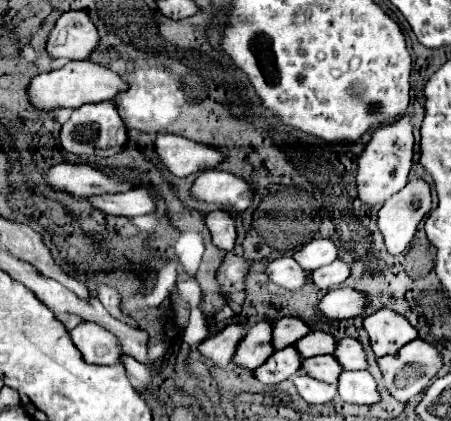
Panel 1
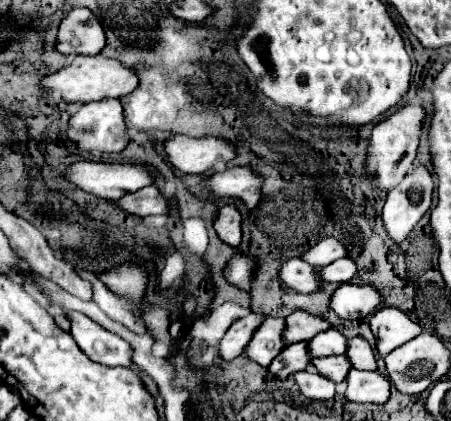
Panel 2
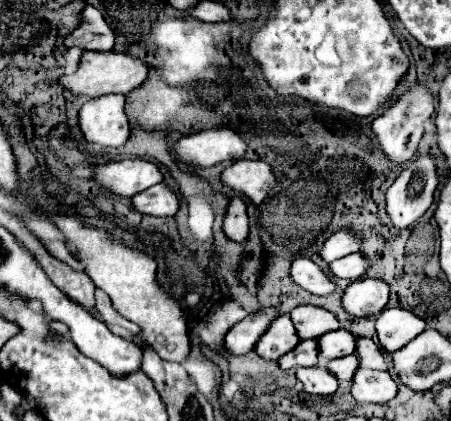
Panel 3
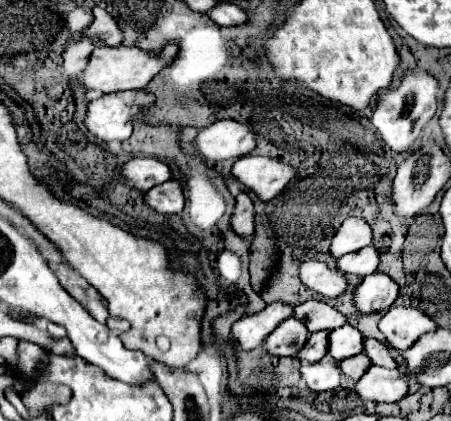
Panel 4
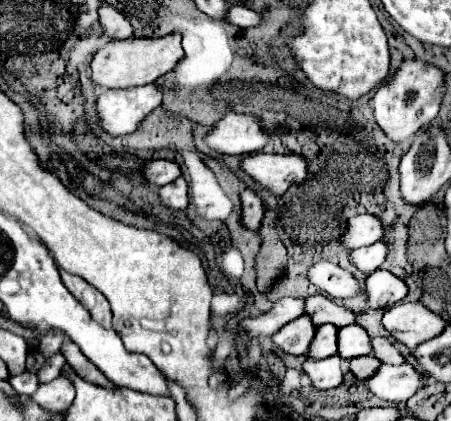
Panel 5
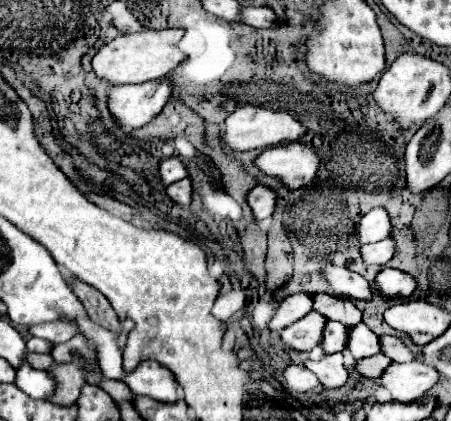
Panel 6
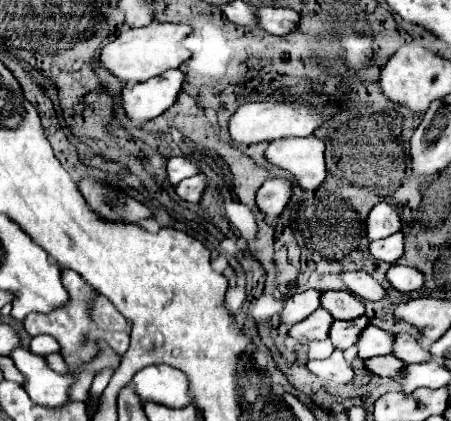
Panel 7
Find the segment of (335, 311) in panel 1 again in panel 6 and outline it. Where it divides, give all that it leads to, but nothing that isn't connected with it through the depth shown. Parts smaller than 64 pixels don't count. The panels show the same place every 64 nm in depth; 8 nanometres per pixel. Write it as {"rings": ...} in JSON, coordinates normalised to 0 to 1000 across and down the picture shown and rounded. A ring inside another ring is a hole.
{"rings":[[[851,637],[834,656],[834,679],[843,698],[869,708],[905,708],[922,689],[922,665],[914,651],[882,641],[882,637]]]}

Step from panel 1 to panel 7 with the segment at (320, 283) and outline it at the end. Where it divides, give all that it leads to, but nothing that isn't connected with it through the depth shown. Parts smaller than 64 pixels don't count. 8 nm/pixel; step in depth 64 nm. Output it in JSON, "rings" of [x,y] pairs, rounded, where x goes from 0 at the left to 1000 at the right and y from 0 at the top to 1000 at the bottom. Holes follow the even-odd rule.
{"rings":[[[878,551],[851,570],[834,570],[820,580],[820,599],[851,622],[874,627],[878,618],[887,618],[896,608],[896,556]]]}

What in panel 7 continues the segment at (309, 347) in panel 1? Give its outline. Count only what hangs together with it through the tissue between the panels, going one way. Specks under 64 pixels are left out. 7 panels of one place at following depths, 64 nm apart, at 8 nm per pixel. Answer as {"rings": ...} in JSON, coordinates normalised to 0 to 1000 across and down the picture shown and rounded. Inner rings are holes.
{"rings":[[[816,774],[798,808],[794,808],[794,846],[803,855],[816,855],[816,850],[829,850],[829,846],[856,846],[869,836],[869,808],[878,803],[874,789],[860,789],[860,784],[847,784],[838,774]]]}

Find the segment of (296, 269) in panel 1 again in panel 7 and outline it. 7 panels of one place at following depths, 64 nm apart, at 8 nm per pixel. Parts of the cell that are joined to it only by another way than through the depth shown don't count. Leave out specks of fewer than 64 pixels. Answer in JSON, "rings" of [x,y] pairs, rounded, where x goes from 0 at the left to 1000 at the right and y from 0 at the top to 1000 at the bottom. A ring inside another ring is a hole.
{"rings":[[[803,641],[798,646],[767,646],[767,651],[758,651],[758,665],[767,675],[767,689],[798,703],[798,713],[843,713],[860,694],[856,679],[847,679],[843,670],[834,670],[820,651],[812,651]]]}

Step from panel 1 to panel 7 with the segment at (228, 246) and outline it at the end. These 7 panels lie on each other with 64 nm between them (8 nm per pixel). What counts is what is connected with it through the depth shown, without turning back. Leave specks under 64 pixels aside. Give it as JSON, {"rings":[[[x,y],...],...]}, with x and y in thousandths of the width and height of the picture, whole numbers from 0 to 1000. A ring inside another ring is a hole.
{"rings":[[[599,423],[581,437],[581,447],[568,461],[568,480],[576,489],[581,504],[590,504],[590,513],[621,513],[652,461],[652,437],[639,423]]]}

